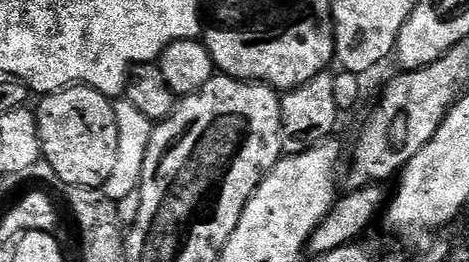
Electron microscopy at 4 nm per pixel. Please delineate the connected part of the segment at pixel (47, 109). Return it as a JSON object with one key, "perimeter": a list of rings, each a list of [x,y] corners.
{"perimeter":[[[70,85],[66,89],[61,89],[55,93],[47,93],[41,98],[42,101],[36,105],[36,116],[38,118],[38,138],[42,148],[41,160],[48,162],[53,171],[58,176],[59,182],[66,187],[88,187],[89,189],[101,189],[104,183],[108,183],[108,175],[112,175],[113,168],[116,167],[116,111],[114,110],[114,101],[105,97],[100,91],[96,91],[87,85]]]}

